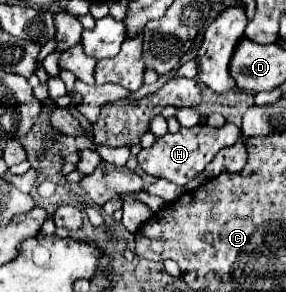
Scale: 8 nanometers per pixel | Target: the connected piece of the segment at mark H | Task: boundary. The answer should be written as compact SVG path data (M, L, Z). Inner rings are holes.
M208 124L180 128L176 134L168 132L166 136L156 138L150 148L142 148L138 154L138 164L150 176L166 178L178 186L184 186L214 160L218 150L222 150L226 146L234 146L240 136L242 136L242 130L234 124L224 124L222 128L212 128Z

